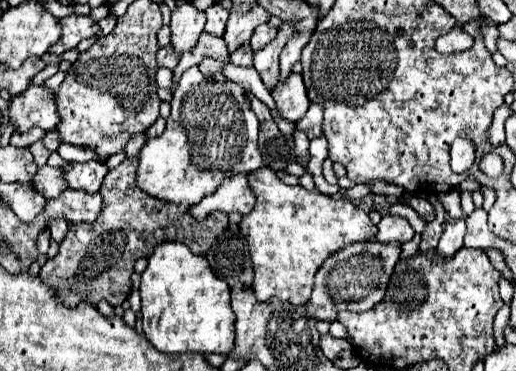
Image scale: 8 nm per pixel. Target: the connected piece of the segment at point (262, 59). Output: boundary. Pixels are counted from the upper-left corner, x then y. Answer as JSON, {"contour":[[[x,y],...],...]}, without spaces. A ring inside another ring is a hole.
{"contour":[[[282,23],[280,31],[278,31],[278,37],[270,45],[266,45],[264,49],[254,53],[254,69],[260,73],[260,79],[262,79],[262,83],[268,91],[272,91],[278,83],[278,75],[280,75],[278,57],[280,57],[282,47],[286,45],[286,39],[290,37],[290,33],[294,33],[292,25]]]}

